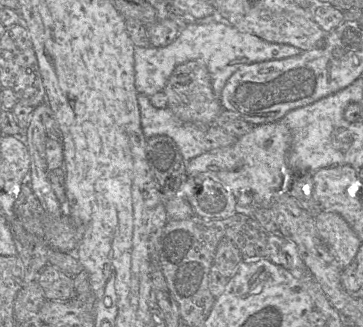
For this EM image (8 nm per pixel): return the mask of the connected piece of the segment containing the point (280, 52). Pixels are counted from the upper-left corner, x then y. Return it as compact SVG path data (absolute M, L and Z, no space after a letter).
M215 18L189 21L184 24L177 38L166 46L138 47L134 49L135 88L139 94L151 96L163 92L167 80L176 66L188 61L202 61L210 76L213 91L218 95L229 77L242 65L269 60L279 60L302 52L288 44L265 41L255 35L241 32L223 20Z

